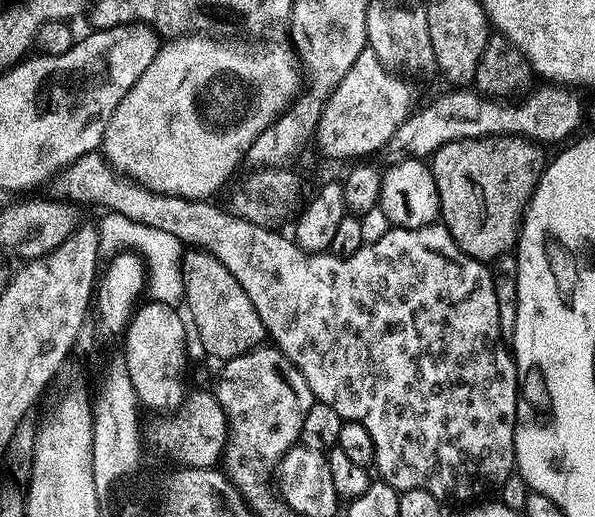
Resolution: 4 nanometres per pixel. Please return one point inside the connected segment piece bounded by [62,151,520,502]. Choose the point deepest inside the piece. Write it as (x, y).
(403, 337)

